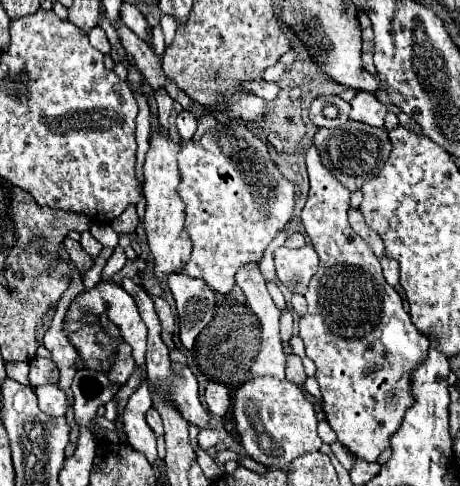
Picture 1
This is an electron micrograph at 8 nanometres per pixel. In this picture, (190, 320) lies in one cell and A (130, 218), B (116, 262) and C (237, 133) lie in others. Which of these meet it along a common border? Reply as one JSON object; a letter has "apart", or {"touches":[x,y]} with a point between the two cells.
{"A":"apart","B":"apart","C":{"touches":[200,278]}}

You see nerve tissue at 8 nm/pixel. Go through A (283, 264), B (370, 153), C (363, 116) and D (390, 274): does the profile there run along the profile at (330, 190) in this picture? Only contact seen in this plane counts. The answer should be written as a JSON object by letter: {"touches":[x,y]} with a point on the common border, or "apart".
{"A":{"touches":[317,267]},"B":{"touches":[329,169]},"C":"apart","D":{"touches":[383,275]}}

